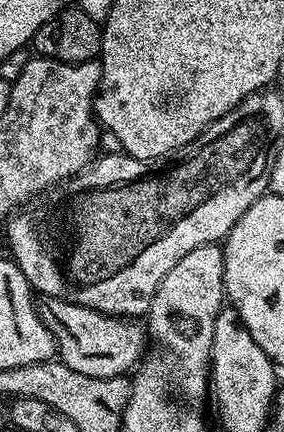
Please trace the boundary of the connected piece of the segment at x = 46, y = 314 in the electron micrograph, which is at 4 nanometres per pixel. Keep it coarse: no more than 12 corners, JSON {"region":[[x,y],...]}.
{"region":[[62,298],[41,321],[67,368],[119,378],[142,361],[146,327]]}

